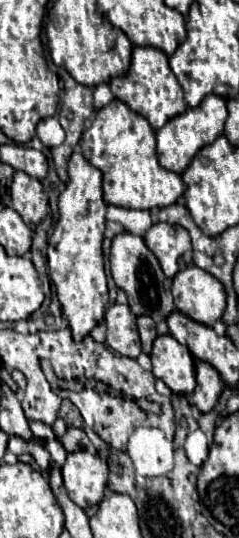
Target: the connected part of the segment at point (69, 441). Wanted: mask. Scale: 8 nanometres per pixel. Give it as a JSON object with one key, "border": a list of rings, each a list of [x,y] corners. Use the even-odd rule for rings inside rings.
{"border":[[[69,427],[65,437],[61,439],[61,443],[69,453],[73,453],[73,451],[91,451],[91,453],[95,453],[95,449],[93,449],[93,445],[91,445],[91,441],[89,441],[89,437],[85,435],[83,429]]]}

